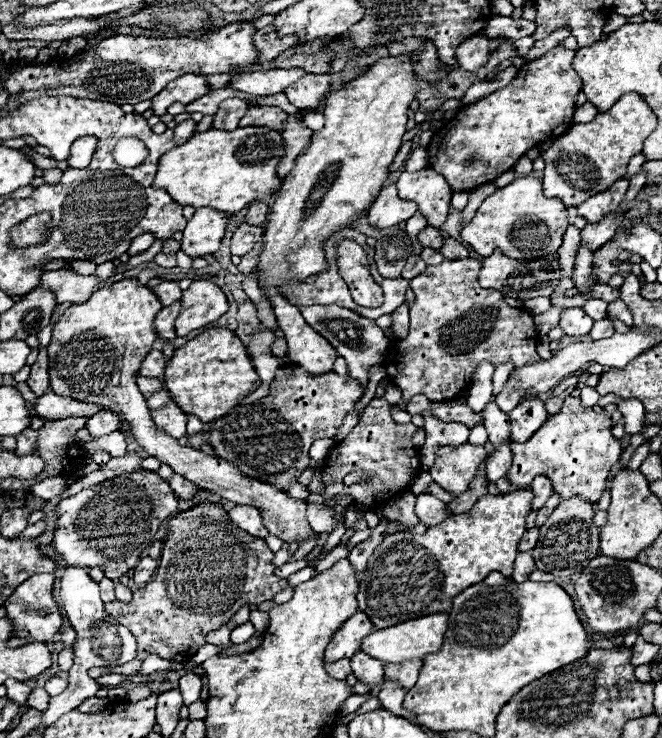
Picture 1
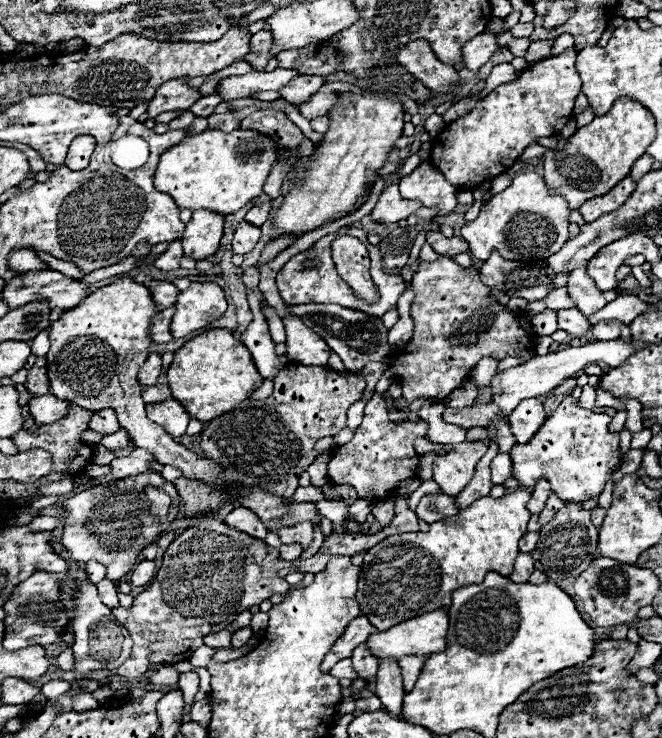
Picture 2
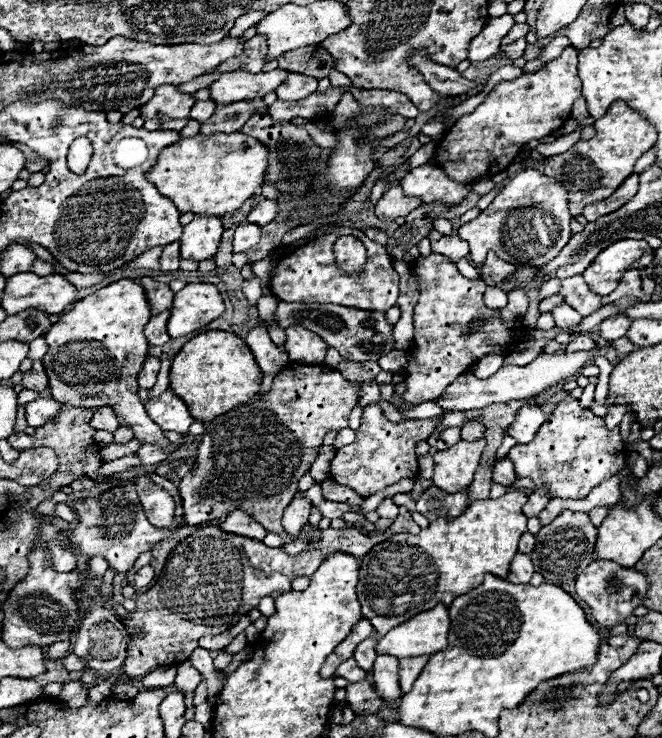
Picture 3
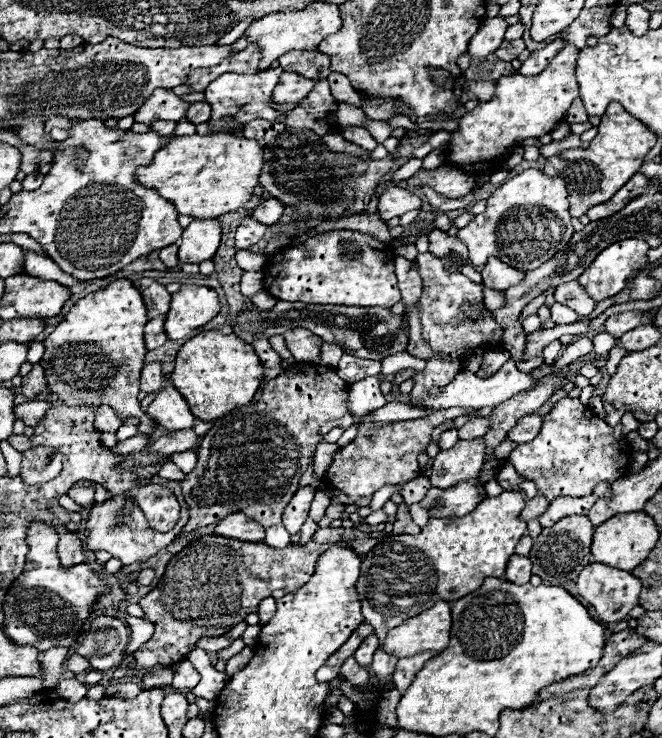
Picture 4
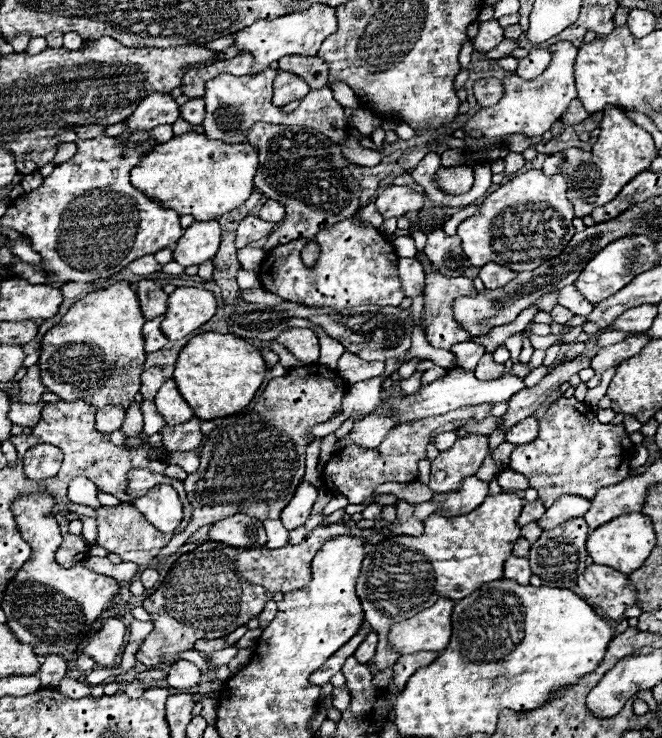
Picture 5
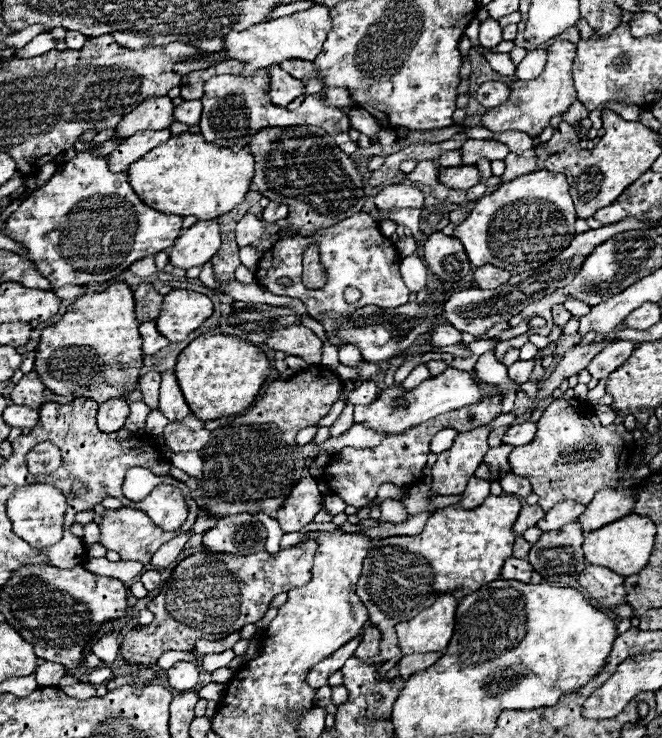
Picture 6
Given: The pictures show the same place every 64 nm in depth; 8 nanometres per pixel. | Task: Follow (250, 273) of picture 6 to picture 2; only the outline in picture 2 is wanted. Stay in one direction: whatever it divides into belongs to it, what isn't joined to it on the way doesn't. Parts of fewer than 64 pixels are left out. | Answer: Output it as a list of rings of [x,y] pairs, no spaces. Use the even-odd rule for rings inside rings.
[[[256,287],[255,289],[247,290],[246,294],[253,312],[253,320],[252,324],[246,328],[246,332],[242,334],[242,342],[250,350],[260,376],[264,380],[272,380],[276,376],[276,372],[288,364],[288,358],[278,356],[274,352],[274,340],[272,340],[272,336],[268,332],[268,324],[266,324],[266,319],[260,308],[261,291]]]

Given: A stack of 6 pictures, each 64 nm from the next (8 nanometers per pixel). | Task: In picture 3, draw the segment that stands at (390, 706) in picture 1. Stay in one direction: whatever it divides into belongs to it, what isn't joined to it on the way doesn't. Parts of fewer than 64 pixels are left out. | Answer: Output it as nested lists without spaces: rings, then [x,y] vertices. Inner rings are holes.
[[[383,655],[376,657],[374,664],[374,688],[380,694],[380,698],[390,704],[392,708],[400,706],[402,690],[398,684],[399,659]]]

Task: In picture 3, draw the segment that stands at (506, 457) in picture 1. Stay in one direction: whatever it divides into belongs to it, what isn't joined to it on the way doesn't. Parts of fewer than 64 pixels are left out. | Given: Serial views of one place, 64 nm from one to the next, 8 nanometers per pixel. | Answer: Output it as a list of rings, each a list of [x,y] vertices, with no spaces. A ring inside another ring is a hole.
[[[506,456],[498,458],[494,462],[494,482],[502,486],[510,486],[514,480],[516,480],[516,472],[514,472],[512,462]]]

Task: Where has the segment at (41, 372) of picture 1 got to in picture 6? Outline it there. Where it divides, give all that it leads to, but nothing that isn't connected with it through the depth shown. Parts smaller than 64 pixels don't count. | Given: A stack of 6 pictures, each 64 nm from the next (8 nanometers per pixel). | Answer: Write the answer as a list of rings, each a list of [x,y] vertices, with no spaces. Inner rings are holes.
[[[32,370],[24,374],[24,378],[16,384],[10,400],[12,404],[18,404],[18,406],[38,408],[40,404],[44,404],[44,392],[46,392],[46,386],[38,380],[36,370]]]

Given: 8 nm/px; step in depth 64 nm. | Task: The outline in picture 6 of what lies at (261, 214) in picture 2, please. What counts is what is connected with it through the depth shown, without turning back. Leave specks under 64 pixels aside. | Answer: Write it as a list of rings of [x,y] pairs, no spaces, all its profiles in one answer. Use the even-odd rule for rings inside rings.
[[[270,202],[264,210],[262,210],[262,220],[268,222],[268,224],[274,224],[282,218],[288,216],[288,208],[284,208],[284,204],[276,204],[276,202]]]

